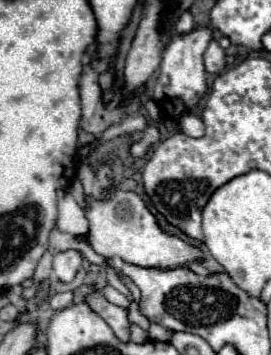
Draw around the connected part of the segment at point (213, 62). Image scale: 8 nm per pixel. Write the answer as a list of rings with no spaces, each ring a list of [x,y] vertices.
[[[212,40],[204,52],[204,66],[206,66],[206,72],[210,74],[220,74],[226,66],[226,54],[216,40]]]

